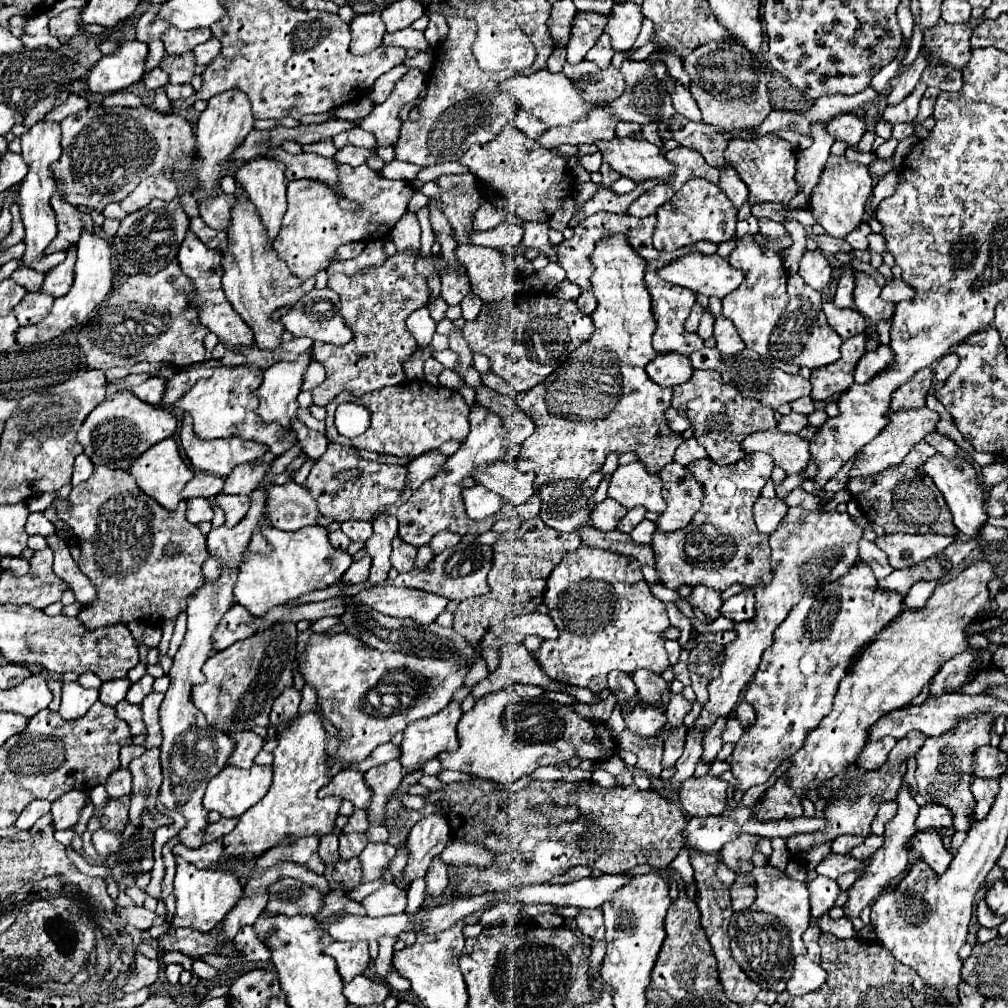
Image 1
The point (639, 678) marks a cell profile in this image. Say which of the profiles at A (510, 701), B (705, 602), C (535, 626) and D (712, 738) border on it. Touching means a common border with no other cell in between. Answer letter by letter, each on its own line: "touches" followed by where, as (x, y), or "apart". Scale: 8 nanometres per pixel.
A: apart
B: apart
C: apart
D: apart

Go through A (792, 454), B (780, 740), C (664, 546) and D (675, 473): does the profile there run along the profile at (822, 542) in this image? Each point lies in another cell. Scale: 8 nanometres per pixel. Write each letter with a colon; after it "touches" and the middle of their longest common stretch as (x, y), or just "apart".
A: apart
B: touches (774, 638)
C: touches (770, 564)
D: apart

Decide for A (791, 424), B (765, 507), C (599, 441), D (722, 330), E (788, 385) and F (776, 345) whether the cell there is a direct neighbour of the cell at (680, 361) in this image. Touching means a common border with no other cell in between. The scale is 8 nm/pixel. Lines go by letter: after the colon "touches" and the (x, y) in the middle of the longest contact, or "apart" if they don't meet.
A: apart
B: apart
C: touches (651, 378)
D: apart
E: touches (690, 362)
F: apart

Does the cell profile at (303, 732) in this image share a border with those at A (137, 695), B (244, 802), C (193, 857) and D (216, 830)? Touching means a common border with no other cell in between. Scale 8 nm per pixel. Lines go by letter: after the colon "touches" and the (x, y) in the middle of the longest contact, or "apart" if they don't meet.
A: apart
B: touches (263, 796)
C: touches (223, 850)
D: touches (231, 830)

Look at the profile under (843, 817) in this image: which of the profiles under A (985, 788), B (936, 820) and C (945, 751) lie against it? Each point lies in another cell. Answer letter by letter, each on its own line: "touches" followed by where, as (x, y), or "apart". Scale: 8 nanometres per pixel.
A: apart
B: apart
C: touches (920, 747)

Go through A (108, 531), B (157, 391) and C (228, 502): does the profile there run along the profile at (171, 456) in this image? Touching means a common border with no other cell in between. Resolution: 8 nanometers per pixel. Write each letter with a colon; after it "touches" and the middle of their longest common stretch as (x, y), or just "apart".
A: touches (149, 495)
B: apart
C: apart

